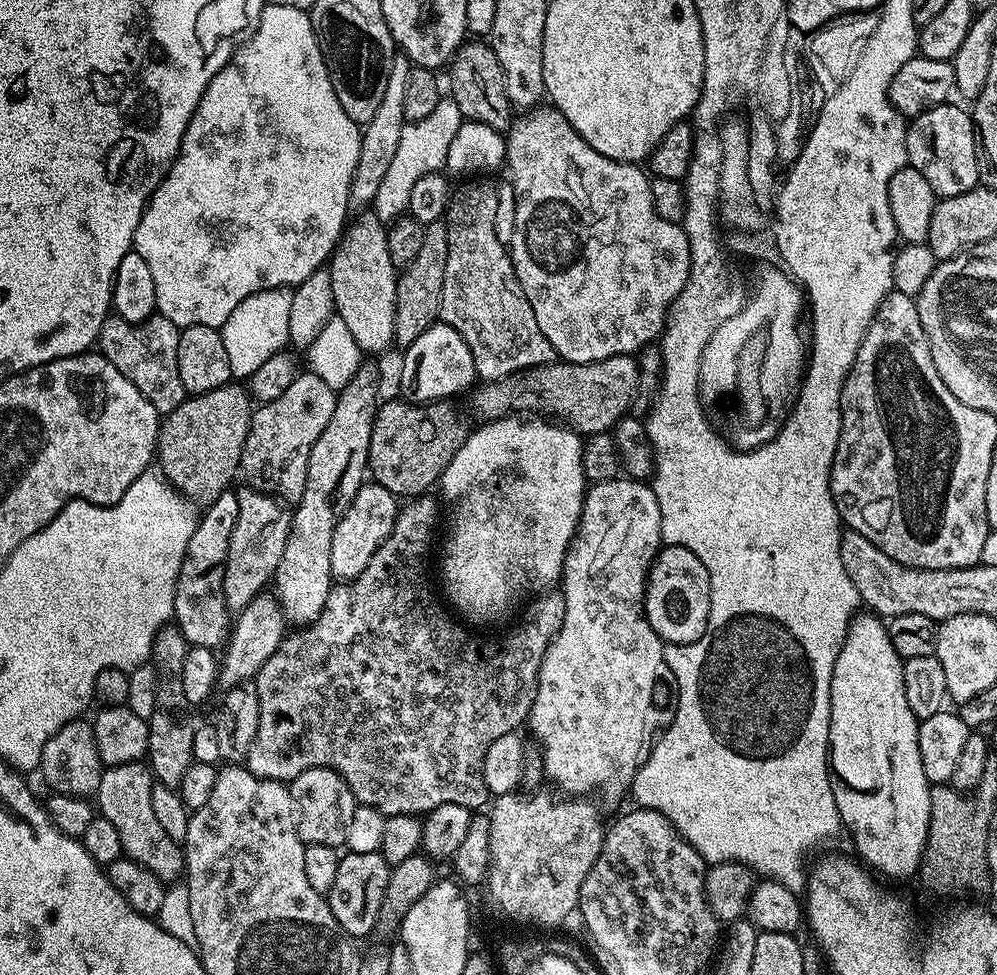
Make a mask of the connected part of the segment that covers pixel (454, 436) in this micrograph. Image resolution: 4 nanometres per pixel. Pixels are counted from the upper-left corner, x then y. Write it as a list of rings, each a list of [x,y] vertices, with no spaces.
[[[403,398],[388,400],[379,405],[372,423],[370,450],[368,451],[368,472],[375,483],[386,486],[397,498],[415,498],[425,495],[428,487],[435,485],[440,475],[450,466],[454,454],[466,442],[470,431],[469,425],[460,421],[460,416],[448,402],[433,402],[426,405],[413,404]]]

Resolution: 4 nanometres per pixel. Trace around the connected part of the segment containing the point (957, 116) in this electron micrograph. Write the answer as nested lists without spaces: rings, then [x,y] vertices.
[[[956,102],[939,104],[930,110],[926,110],[920,116],[915,117],[907,125],[908,133],[906,134],[906,154],[908,155],[908,164],[930,186],[935,190],[937,197],[953,196],[954,194],[966,194],[966,190],[977,187],[980,179],[978,178],[978,158],[976,157],[976,147],[974,146],[974,126],[972,117],[967,111],[964,112],[959,108],[961,105]]]

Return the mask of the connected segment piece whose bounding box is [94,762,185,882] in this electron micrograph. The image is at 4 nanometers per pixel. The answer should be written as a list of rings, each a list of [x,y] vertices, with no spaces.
[[[143,763],[113,764],[105,767],[100,784],[94,793],[94,804],[99,815],[105,816],[118,830],[122,838],[124,856],[145,864],[158,878],[165,882],[176,882],[185,871],[184,849],[166,830],[150,807],[150,790],[154,777]]]

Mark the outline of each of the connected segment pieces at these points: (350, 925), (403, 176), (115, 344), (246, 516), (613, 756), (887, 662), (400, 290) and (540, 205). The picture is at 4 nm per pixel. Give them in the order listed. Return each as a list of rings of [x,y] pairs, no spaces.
[[[345,851],[338,862],[338,874],[334,878],[334,886],[326,893],[326,899],[338,926],[348,936],[359,938],[368,936],[381,923],[380,911],[388,885],[390,865],[384,861],[379,852],[370,854],[354,854]]]
[[[442,98],[427,118],[413,120],[404,125],[398,141],[398,150],[395,151],[395,157],[383,175],[378,192],[370,205],[371,211],[376,213],[379,220],[395,222],[407,213],[410,193],[418,183],[418,178],[422,178],[422,174],[438,172],[445,167],[450,142],[454,141],[461,121],[462,117],[456,103],[451,98]]]
[[[115,314],[109,315],[105,320],[100,338],[98,351],[106,357],[110,363],[154,406],[154,410],[161,414],[167,414],[177,408],[186,399],[186,393],[182,386],[182,377],[178,375],[178,338],[181,329],[174,322],[159,314],[152,315],[149,320],[143,320],[141,324],[131,324]]]
[[[251,486],[237,487],[238,522],[234,522],[234,534],[230,534],[230,554],[224,563],[222,590],[226,606],[230,610],[245,608],[254,598],[269,587],[270,581],[282,562],[282,550],[286,550],[286,538],[290,534],[292,512],[285,501]]]
[[[617,478],[615,480],[601,480],[593,483],[585,491],[584,505],[580,515],[580,524],[576,528],[576,536],[568,546],[568,553],[562,561],[562,591],[566,602],[566,618],[562,622],[562,630],[553,638],[552,644],[546,650],[542,660],[536,693],[532,709],[528,715],[527,727],[532,727],[531,735],[540,744],[544,752],[545,768],[544,775],[549,781],[557,784],[555,787],[561,793],[572,798],[584,798],[588,792],[596,792],[604,788],[608,796],[625,795],[626,789],[631,785],[633,776],[636,775],[638,759],[636,755],[640,752],[640,743],[644,740],[644,727],[648,724],[648,711],[652,708],[652,695],[656,692],[656,675],[664,664],[666,645],[659,634],[650,626],[647,614],[644,613],[644,585],[648,583],[648,570],[652,567],[656,553],[662,547],[660,531],[662,530],[662,514],[658,510],[658,498],[654,490],[642,480],[631,478]]]
[[[875,614],[853,616],[830,678],[828,777],[843,831],[852,835],[855,855],[869,869],[892,880],[917,875],[928,841],[932,788],[924,773],[921,732],[921,721],[910,710],[910,702],[906,702],[904,660],[894,650],[894,642],[890,642],[885,621]]]
[[[441,219],[425,225],[421,249],[409,264],[403,267],[395,290],[395,343],[402,348],[413,344],[414,339],[437,321],[441,308],[442,283],[445,281],[449,234],[447,223]]]
[[[537,106],[513,119],[512,127],[506,133],[507,139],[507,171],[512,171],[510,181],[517,200],[514,213],[514,236],[510,245],[512,265],[518,274],[518,282],[534,310],[534,318],[538,318],[538,330],[546,334],[546,342],[556,351],[561,361],[569,364],[585,364],[598,362],[611,356],[631,356],[639,353],[647,344],[659,341],[664,324],[668,320],[668,307],[682,294],[682,286],[686,286],[690,274],[690,242],[686,238],[683,227],[674,222],[666,222],[654,210],[652,197],[652,180],[647,171],[643,172],[640,164],[623,164],[614,158],[606,158],[606,154],[598,154],[590,142],[586,142],[570,126],[570,122],[560,111],[551,106]]]

